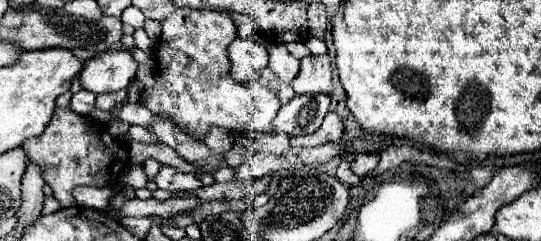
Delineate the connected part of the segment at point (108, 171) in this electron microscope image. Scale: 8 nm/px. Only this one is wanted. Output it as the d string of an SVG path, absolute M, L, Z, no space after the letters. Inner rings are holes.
M55 108L51 122L45 132L37 138L29 138L23 144L25 154L41 166L47 184L53 188L53 196L59 200L61 208L73 206L75 186L107 186L117 180L117 176L127 168L129 152L125 144L118 143L102 126L86 116L78 116L69 108Z

